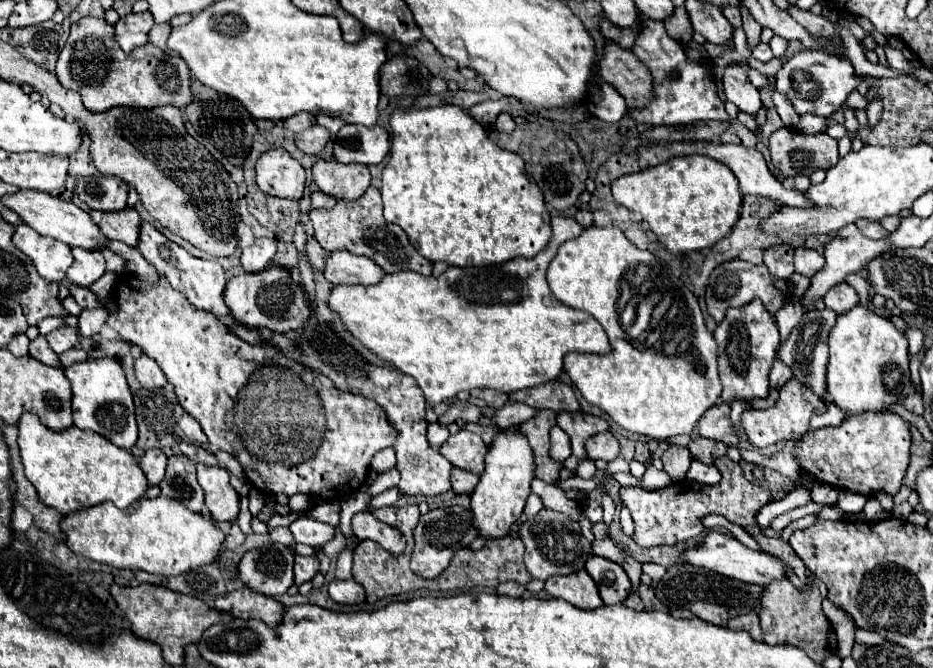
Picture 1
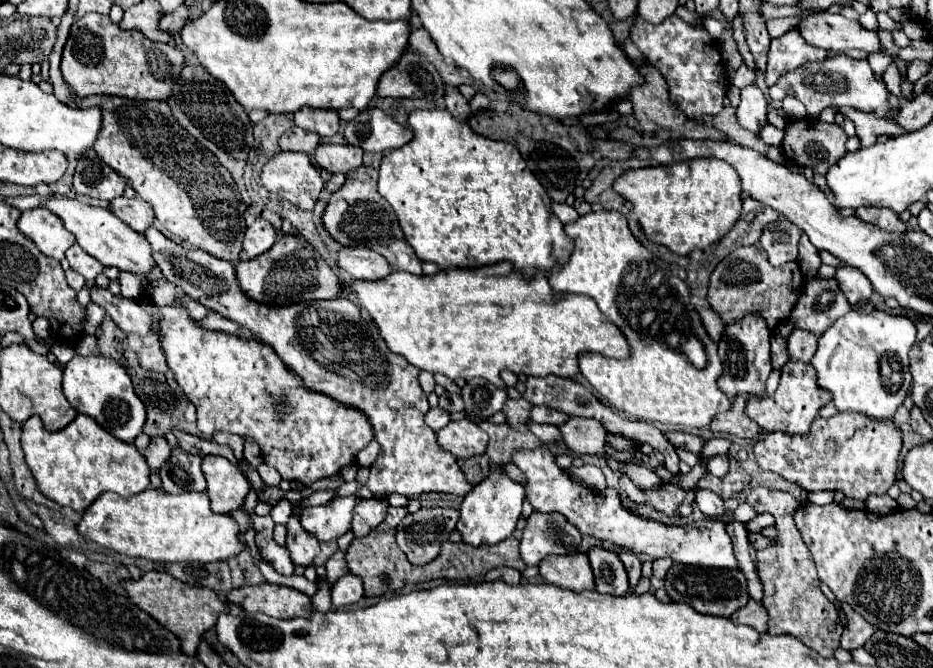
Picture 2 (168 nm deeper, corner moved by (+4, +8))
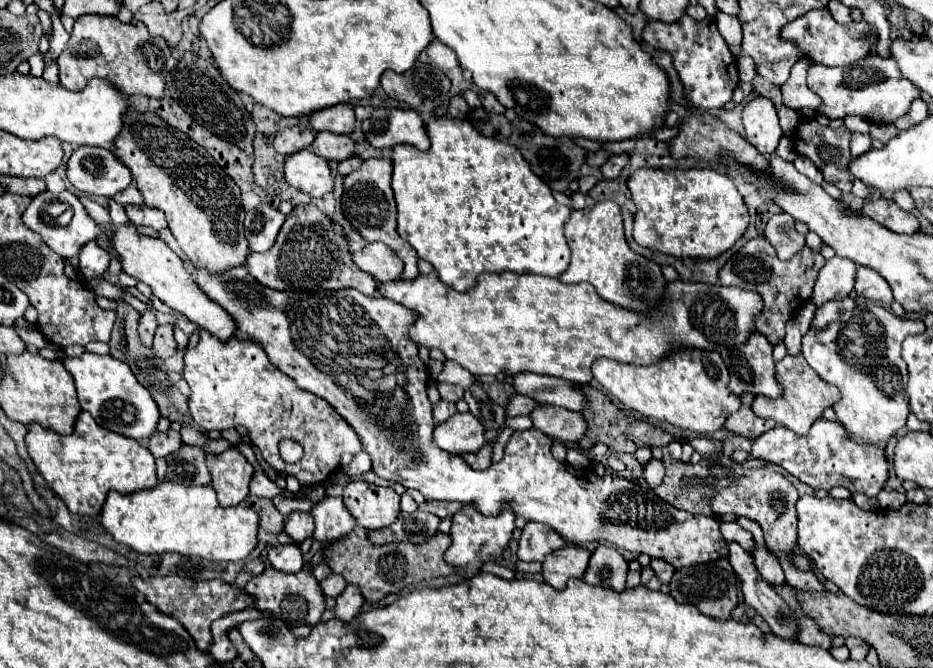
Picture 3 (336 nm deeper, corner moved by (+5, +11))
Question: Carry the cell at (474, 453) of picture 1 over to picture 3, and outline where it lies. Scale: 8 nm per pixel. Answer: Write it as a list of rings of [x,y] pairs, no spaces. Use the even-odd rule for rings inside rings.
[[[455,413],[445,423],[435,427],[433,441],[437,447],[455,455],[475,453],[485,445],[485,429],[473,415]]]

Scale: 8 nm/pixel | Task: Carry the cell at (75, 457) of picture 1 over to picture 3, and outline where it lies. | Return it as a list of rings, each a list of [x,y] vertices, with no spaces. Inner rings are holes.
[[[87,411],[79,415],[75,431],[71,435],[59,435],[33,423],[29,425],[25,441],[29,457],[33,459],[37,471],[43,475],[47,485],[65,501],[71,513],[95,517],[99,515],[109,489],[115,489],[121,495],[129,495],[157,485],[155,459],[149,449],[135,439],[117,435],[97,425]]]

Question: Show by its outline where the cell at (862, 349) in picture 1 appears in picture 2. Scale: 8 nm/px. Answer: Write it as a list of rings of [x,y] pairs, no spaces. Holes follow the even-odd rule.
[[[850,310],[820,336],[810,364],[818,372],[818,384],[832,392],[838,412],[860,412],[874,420],[892,420],[912,384],[908,352],[914,342],[916,326],[908,318],[882,310],[868,314]]]

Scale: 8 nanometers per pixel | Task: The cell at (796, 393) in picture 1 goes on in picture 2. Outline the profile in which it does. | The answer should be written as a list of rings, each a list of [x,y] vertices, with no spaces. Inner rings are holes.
[[[790,360],[782,368],[780,376],[780,386],[776,388],[774,396],[766,398],[756,398],[748,396],[746,402],[746,416],[752,418],[758,426],[762,426],[766,432],[786,432],[786,434],[808,434],[812,420],[818,416],[818,410],[828,404],[830,392],[822,390],[816,382],[814,368],[806,362],[800,360]]]

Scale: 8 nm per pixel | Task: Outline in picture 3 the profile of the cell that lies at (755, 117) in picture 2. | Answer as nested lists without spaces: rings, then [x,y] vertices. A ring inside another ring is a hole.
[[[757,95],[743,107],[743,127],[747,141],[765,157],[777,149],[779,137],[783,135],[775,107],[763,95]]]

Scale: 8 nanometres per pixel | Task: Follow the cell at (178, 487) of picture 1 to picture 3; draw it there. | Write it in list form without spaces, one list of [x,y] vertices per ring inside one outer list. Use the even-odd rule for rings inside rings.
[[[183,445],[173,455],[167,455],[167,479],[181,485],[209,485],[205,451],[201,447]]]

